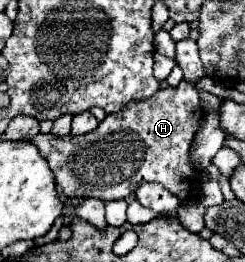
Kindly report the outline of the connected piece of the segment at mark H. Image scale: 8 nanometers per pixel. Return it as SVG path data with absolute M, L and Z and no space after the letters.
M185 80L177 88L159 90L153 98L129 102L125 110L109 114L97 130L85 136L55 138L51 134L37 134L31 142L47 158L57 186L69 196L125 200L143 182L159 182L181 202L191 198L191 184L195 196L199 194L201 172L191 162L191 145L203 118L197 90Z

